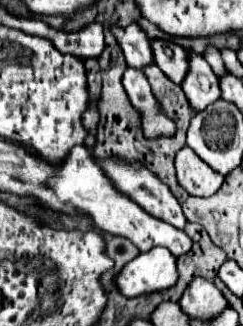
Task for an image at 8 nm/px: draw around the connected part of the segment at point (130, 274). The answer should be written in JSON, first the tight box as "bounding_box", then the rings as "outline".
{"bounding_box":[116,247,176,297],"outline":[[[154,247],[148,253],[140,253],[116,277],[118,289],[126,297],[166,291],[174,287],[176,281],[176,257],[166,247]]]}

